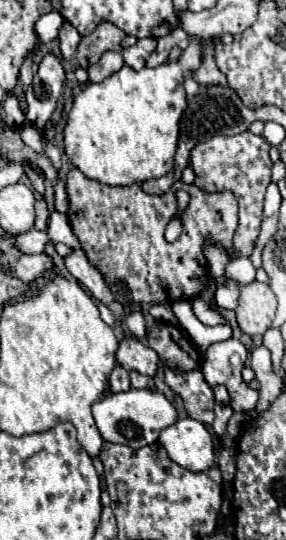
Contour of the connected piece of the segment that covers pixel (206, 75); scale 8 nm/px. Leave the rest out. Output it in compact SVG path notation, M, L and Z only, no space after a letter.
M201 41L203 65L191 75L199 85L227 85L227 77L223 77L223 71L215 65L213 47L215 41Z

